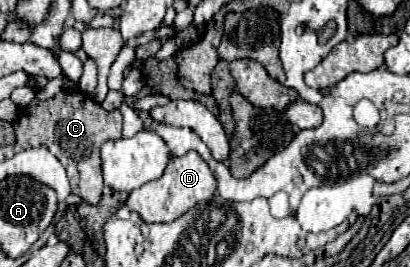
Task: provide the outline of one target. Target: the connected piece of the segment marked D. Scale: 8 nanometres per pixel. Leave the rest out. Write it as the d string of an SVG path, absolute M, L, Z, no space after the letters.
M190 151L182 157L172 157L164 175L132 191L126 205L138 211L138 215L146 223L170 223L182 217L188 209L192 209L200 201L210 201L214 197L214 191L216 191L214 173L210 171L206 161L196 151Z

